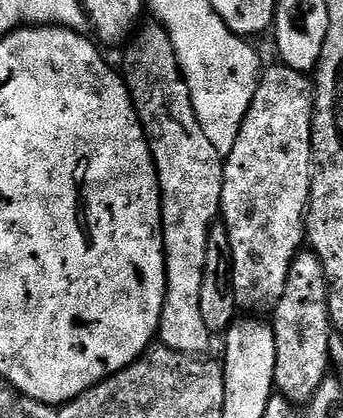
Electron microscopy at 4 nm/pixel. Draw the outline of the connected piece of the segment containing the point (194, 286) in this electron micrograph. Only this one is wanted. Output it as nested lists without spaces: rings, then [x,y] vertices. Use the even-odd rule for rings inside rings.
[[[151,22],[151,25],[139,37],[137,36],[126,45],[127,53],[123,56],[121,75],[131,91],[131,101],[137,110],[139,121],[143,123],[143,133],[147,135],[149,150],[155,160],[155,173],[159,179],[167,293],[161,310],[157,340],[158,343],[165,344],[178,352],[188,352],[190,356],[202,357],[206,353],[203,351],[213,340],[213,333],[209,330],[209,326],[205,326],[205,318],[201,314],[201,282],[205,274],[205,246],[209,246],[209,230],[211,225],[220,219],[223,206],[221,190],[224,157],[217,154],[213,142],[205,138],[205,130],[201,130],[201,122],[197,122],[191,91],[183,80],[183,71],[179,68],[175,47],[167,31],[158,23]]]

